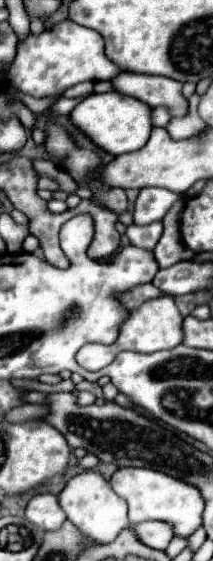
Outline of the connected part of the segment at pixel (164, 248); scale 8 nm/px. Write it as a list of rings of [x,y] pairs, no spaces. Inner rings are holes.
[[[179,201],[163,217],[165,231],[163,231],[159,243],[157,243],[155,251],[153,251],[159,267],[169,267],[169,265],[173,265],[177,261],[185,261],[185,259],[195,257],[195,253],[189,247],[183,245],[181,235],[179,235],[179,221],[181,221],[181,215],[183,215],[183,207],[185,207],[185,201]]]

